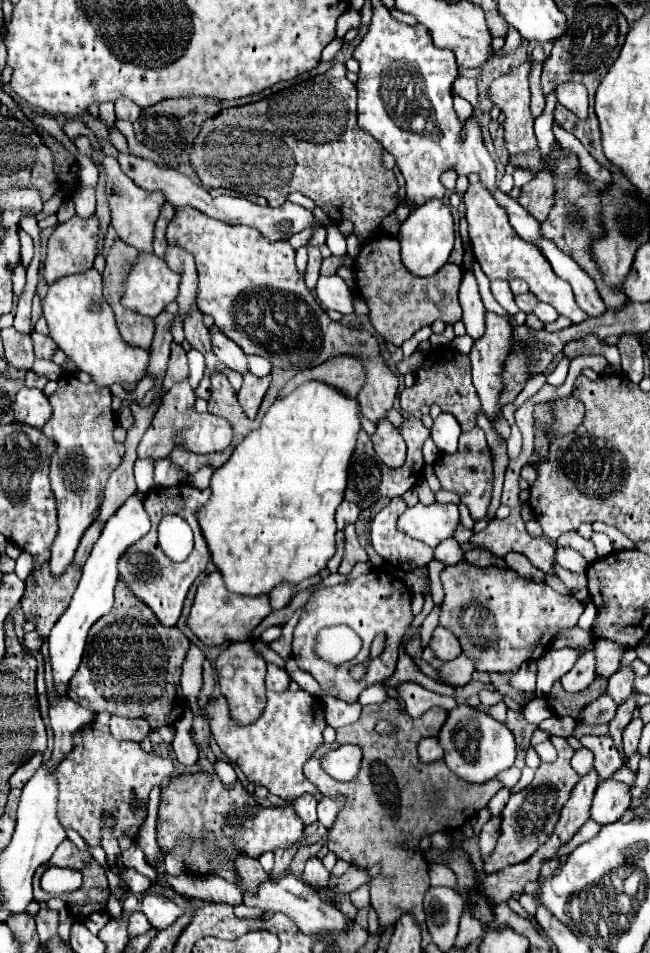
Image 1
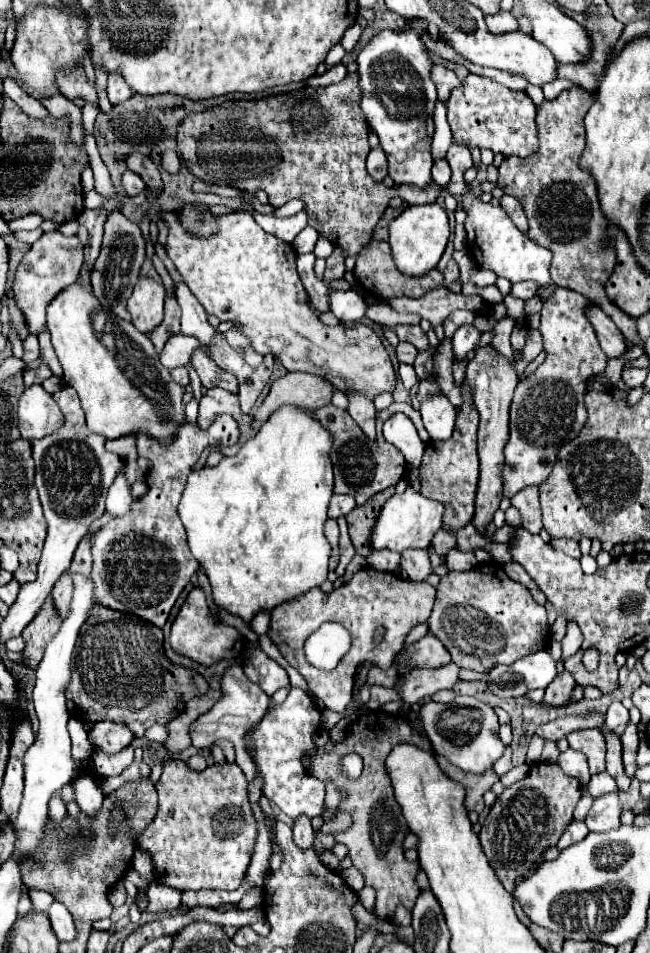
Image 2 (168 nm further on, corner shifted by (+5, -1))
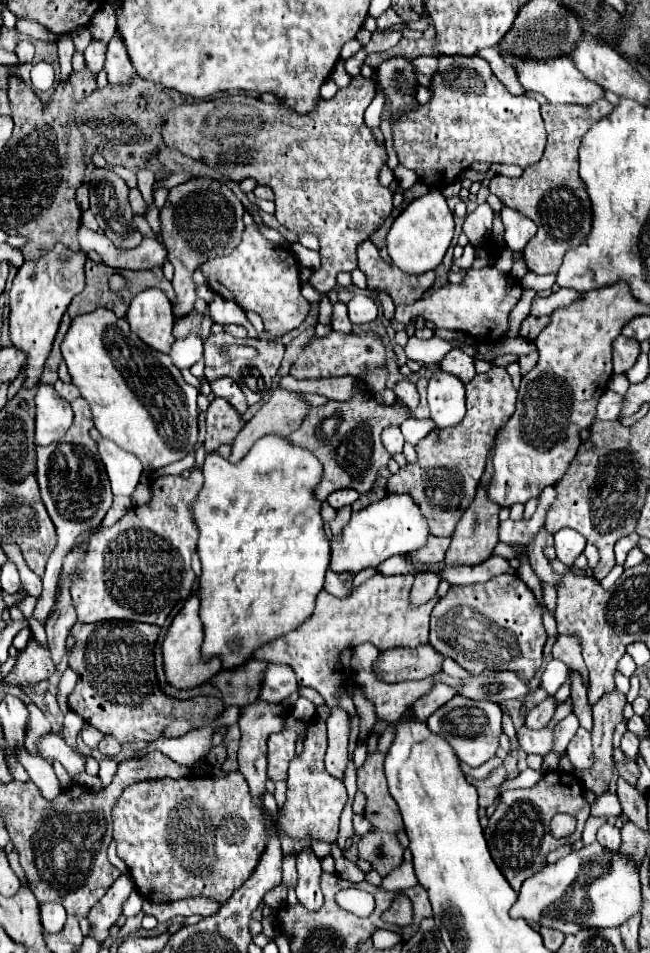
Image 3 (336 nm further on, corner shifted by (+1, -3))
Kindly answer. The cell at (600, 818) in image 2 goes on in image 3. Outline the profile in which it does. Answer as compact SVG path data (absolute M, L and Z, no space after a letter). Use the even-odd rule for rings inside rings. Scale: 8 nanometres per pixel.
M606 821L600 829L598 829L598 841L600 845L608 847L608 849L618 849L620 847L620 829L612 823L612 821Z

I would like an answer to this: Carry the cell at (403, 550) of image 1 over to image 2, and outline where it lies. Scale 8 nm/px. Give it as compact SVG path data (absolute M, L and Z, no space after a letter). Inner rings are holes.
M422 549L402 551L400 563L412 581L426 581L426 577L432 573L428 551L422 551Z

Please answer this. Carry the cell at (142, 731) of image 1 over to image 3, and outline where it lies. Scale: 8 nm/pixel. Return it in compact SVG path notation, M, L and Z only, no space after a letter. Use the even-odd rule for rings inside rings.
M104 735L102 737L102 741L98 743L98 751L102 753L102 755L108 755L108 757L114 757L114 755L118 755L120 753L120 749L122 749L122 745L112 737L112 735Z

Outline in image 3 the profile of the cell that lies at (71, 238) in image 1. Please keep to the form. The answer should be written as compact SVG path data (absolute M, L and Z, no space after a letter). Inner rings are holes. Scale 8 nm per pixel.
M56 243L46 255L36 261L24 261L10 289L10 339L12 343L26 351L28 355L28 387L38 385L38 375L48 359L54 335L58 331L60 319L66 313L72 297L84 289L84 263L86 253L82 249L74 251L64 243Z

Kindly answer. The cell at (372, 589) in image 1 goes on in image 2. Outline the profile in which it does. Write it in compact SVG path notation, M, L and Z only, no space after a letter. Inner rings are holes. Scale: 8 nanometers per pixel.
M372 567L360 569L352 581L344 587L332 589L324 593L322 589L312 589L302 597L278 605L270 613L270 627L266 635L278 647L282 657L306 679L310 691L324 701L324 705L332 711L344 711L346 705L352 701L352 685L358 665L364 661L372 661L380 669L388 669L396 657L396 653L404 647L404 639L412 627L424 623L430 617L434 605L436 589L430 583L414 583L394 573L382 573ZM322 623L342 623L350 637L352 645L350 651L340 659L340 665L332 671L314 669L304 655L304 643L310 633L314 633ZM378 627L384 629L384 637L380 643L374 641L374 633Z

